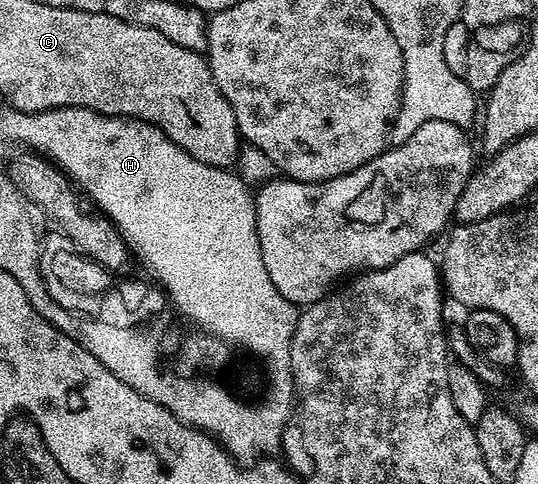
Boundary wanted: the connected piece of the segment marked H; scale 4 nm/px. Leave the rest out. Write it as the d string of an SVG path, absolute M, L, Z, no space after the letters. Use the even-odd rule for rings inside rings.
M68 107L68 115L56 115L56 123L60 123L60 155L72 155L72 163L68 163L68 167L72 167L72 172L67 174L67 178L78 181L78 185L80 185L80 189L82 189L82 195L84 195L84 199L88 201L90 209L102 209L102 213L108 218L108 223L114 225L114 237L116 237L116 241L122 245L124 255L126 255L128 259L136 259L137 264L142 268L143 274L145 271L145 273L148 274L166 294L168 294L169 301L176 306L175 311L174 308L168 307L168 305L158 305L158 313L154 313L154 315L151 315L149 318L146 317L146 313L144 313L145 317L136 317L136 315L130 315L130 317L128 317L128 315L124 313L124 329L116 329L116 327L114 327L114 329L112 329L112 327L110 327L110 329L104 329L104 327L98 329L98 325L94 325L94 327L92 327L94 331L88 331L90 337L84 337L84 339L90 339L90 341L82 341L82 327L80 327L80 329L74 327L74 331L68 327L64 331L67 335L69 335L69 333L74 333L74 339L79 341L87 351L94 353L94 357L98 357L98 361L102 361L102 365L106 365L106 369L110 369L110 373L114 373L114 377L126 381L126 385L130 385L130 389L142 393L150 401L154 401L158 405L170 409L170 413L174 413L174 417L178 417L182 422L188 424L189 427L196 427L200 431L205 431L206 434L212 436L212 438L215 439L233 459L239 461L241 464L252 465L261 457L275 456L272 454L280 447L280 438L284 435L284 426L287 425L288 418L290 418L291 415L294 415L294 388L292 385L292 370L290 369L290 345L292 344L292 338L294 337L294 329L296 328L298 307L297 304L286 301L286 297L282 297L282 293L278 293L278 289L274 289L274 281L270 281L270 273L266 273L266 265L262 265L262 249L258 245L258 233L256 232L256 200L249 185L238 176L235 170L225 169L223 167L211 167L202 161L198 161L194 157L190 157L190 153L186 153L186 149L182 149L174 141L170 141L170 137L166 137L164 131L159 131L154 124L148 123L144 119L125 119L122 115L99 115L97 111L91 111L85 107ZM98 331L104 331L104 333L106 333L106 335L102 335L102 341L100 341L100 337L94 337L94 333L98 333ZM164 343L169 343L170 346L176 347L177 359L160 359L160 354L164 351Z

